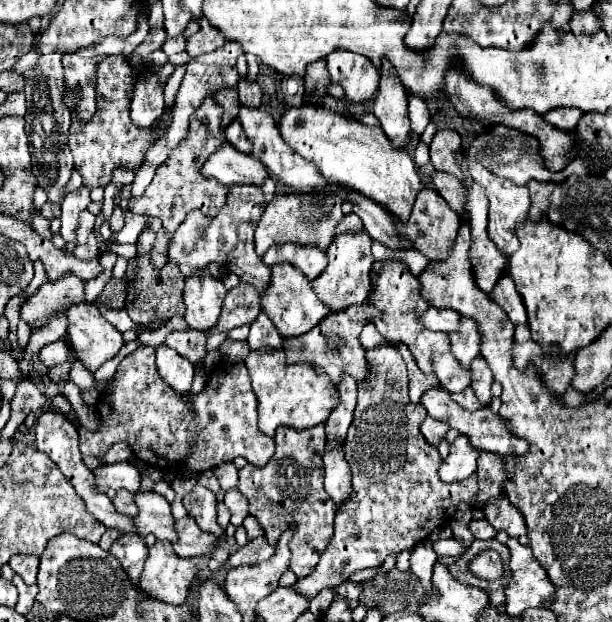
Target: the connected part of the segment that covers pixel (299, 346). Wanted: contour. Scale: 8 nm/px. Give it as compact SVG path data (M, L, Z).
M370 303L354 305L354 307L348 307L340 313L332 313L320 325L310 329L308 333L298 335L298 337L286 337L284 347L282 347L286 353L286 359L300 361L300 363L306 361L314 367L320 367L324 373L328 373L328 377L334 383L338 383L338 379L342 379L344 373L352 375L356 381L360 381L368 373L368 361L366 361L366 349L360 347L358 335L364 327L364 321L368 317L378 317L378 315L380 313Z

